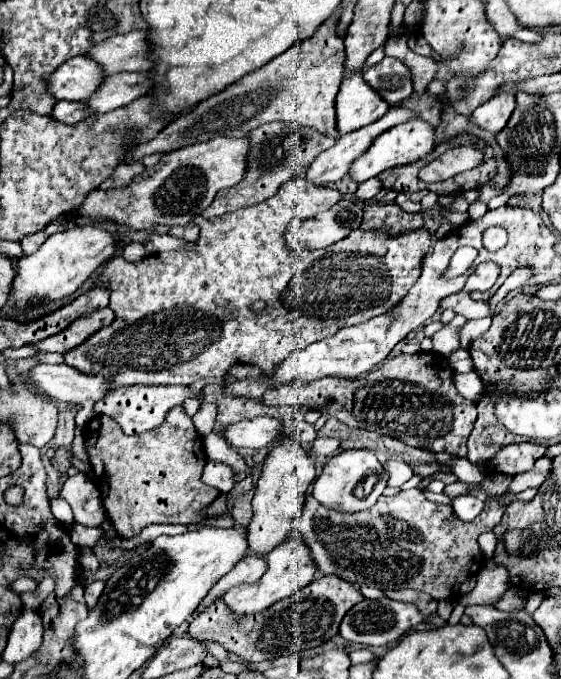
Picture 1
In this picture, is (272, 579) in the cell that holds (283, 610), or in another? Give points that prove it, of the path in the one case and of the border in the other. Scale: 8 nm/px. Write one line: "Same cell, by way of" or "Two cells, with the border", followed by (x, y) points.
Two cells, with the border (256, 614), (266, 610), (275, 602), (291, 597), (299, 592), (299, 590), (305, 588)

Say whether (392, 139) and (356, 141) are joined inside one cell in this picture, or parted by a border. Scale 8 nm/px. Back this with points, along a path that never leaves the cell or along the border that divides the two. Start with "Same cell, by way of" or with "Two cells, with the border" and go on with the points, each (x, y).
Two cells, with the border (354, 161), (355, 158), (364, 154), (367, 148), (371, 147), (371, 144), (375, 141), (375, 138), (379, 137), (379, 134), (403, 123)

